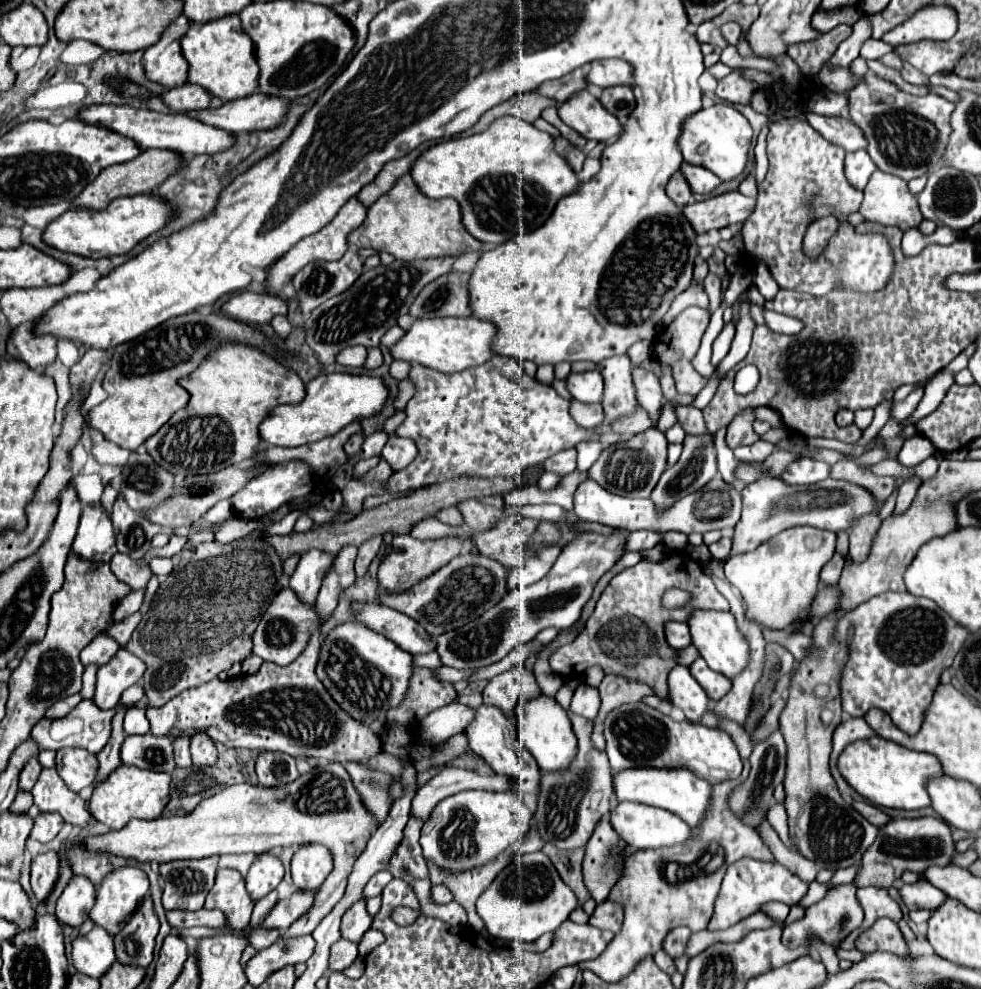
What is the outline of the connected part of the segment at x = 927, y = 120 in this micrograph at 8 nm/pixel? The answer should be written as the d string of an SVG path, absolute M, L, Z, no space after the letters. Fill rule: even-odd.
M869 75L863 83L849 91L849 115L851 121L863 131L867 139L867 153L875 165L891 175L911 181L927 173L929 165L941 161L951 127L949 115L955 103L935 95L911 95L901 91L895 83L877 75Z

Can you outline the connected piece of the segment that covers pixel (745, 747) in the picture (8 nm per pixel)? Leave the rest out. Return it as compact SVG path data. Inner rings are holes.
M721 721L719 725L721 725L721 729L725 729L725 731L731 735L731 739L735 741L735 745L737 745L737 751L739 751L741 759L743 759L743 761L747 761L747 759L749 759L749 755L751 755L751 749L753 749L751 737L743 731L743 727L741 727L741 725L737 725L737 723L733 723L733 721Z

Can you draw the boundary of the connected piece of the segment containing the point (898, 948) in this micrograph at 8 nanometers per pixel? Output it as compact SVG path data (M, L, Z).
M879 919L871 929L859 935L857 939L857 949L869 955L871 951L891 951L895 955L909 955L907 941L903 933L899 931L897 923L891 919Z

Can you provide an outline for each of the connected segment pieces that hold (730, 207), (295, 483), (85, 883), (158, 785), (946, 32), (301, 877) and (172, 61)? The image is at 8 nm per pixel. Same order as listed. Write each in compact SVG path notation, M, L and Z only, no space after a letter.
M731 191L707 201L695 201L683 207L683 215L689 219L697 233L721 229L743 223L755 209L755 199Z
M287 461L287 463L273 465L263 475L251 479L243 491L239 491L231 497L231 503L233 503L233 509L239 517L243 517L243 519L261 519L263 515L279 509L283 503L287 503L295 497L303 497L303 495L311 493L313 489L315 489L315 481L313 481L311 467L303 461Z
M73 877L57 899L57 919L69 927L79 929L89 919L89 909L95 905L95 887L85 877Z
M121 765L119 769L115 769L115 773L111 773L111 777L107 777L107 781L95 783L93 795L87 801L89 813L97 821L105 823L109 829L121 829L133 817L157 819L169 801L169 781L171 781L171 775L167 773L139 769L133 765Z
M929 5L921 9L917 15L897 25L893 31L883 35L883 41L891 45L913 43L923 39L945 41L955 35L957 29L957 13L949 5Z
M303 845L291 861L291 875L297 889L319 889L333 871L333 857L323 845Z
M177 17L163 37L151 45L143 55L143 67L151 81L165 85L167 89L187 83L189 63L181 51L181 37L189 31L191 21Z

